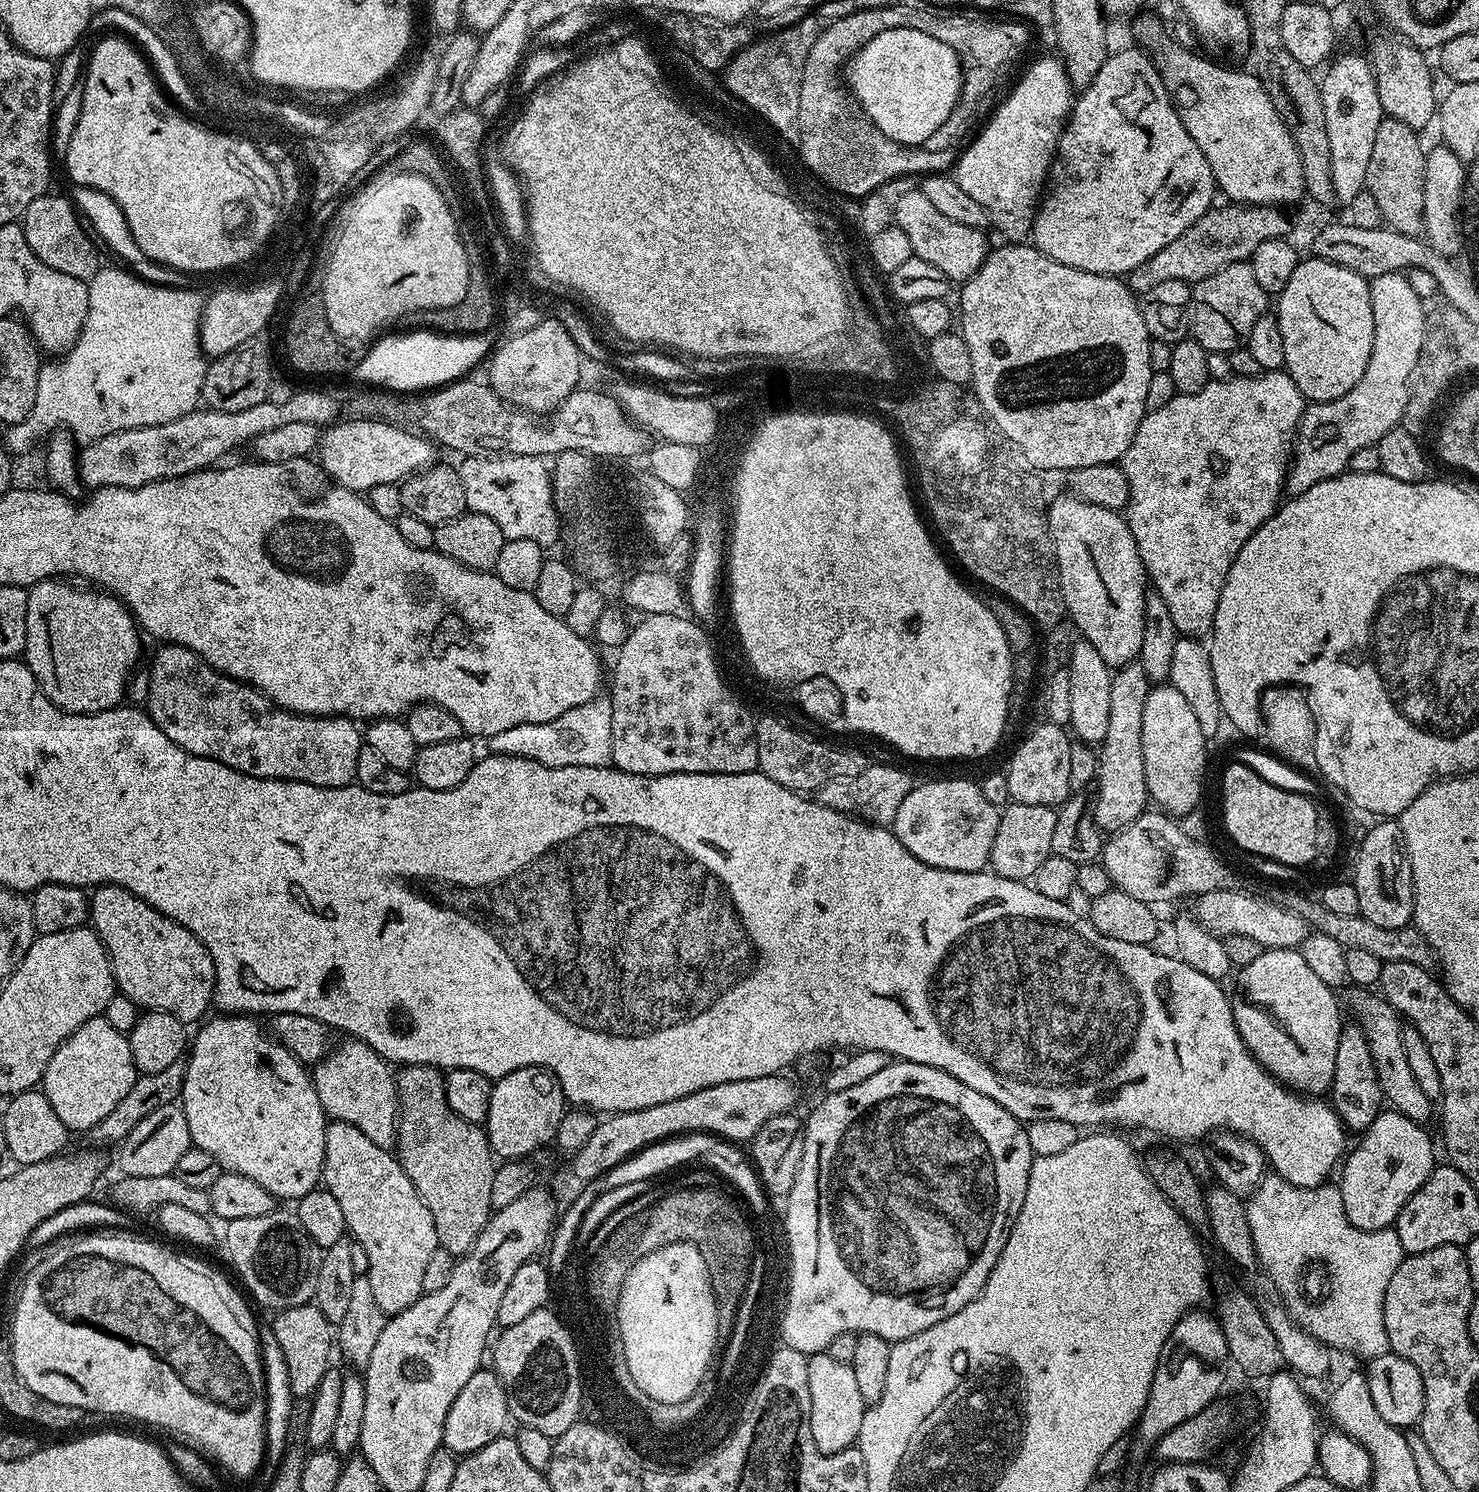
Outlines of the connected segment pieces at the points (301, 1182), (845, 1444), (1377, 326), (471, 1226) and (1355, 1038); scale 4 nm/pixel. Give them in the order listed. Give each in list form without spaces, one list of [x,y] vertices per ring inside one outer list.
[[[216,1014],[213,1020],[207,1020],[205,1019],[199,1025],[199,1027],[201,1026],[200,1033],[191,1037],[190,1051],[187,1053],[184,1064],[184,1088],[180,1092],[180,1100],[186,1114],[186,1126],[190,1126],[190,1138],[193,1145],[206,1150],[206,1154],[214,1154],[214,1158],[218,1158],[223,1171],[246,1174],[246,1178],[251,1178],[254,1182],[258,1182],[258,1186],[270,1190],[270,1194],[276,1197],[277,1201],[295,1202],[300,1200],[321,1183],[324,1175],[324,1151],[326,1150],[326,1130],[328,1129],[322,1110],[322,1102],[318,1102],[318,1094],[314,1090],[314,1082],[309,1069],[301,1064],[297,1056],[290,1054],[290,1050],[286,1050],[286,1046],[282,1046],[279,1040],[269,1035],[265,1029],[264,1033],[260,1029],[259,1022],[256,1021],[259,1019],[253,1018],[251,1015]]]
[[[827,1351],[817,1352],[808,1356],[808,1373],[810,1374],[810,1434],[814,1434],[814,1446],[818,1446],[820,1452],[829,1454],[853,1447],[860,1438],[866,1405],[856,1385],[851,1364],[837,1362],[828,1356]]]
[[[1404,272],[1373,276],[1368,289],[1370,306],[1374,310],[1374,346],[1370,362],[1366,362],[1366,374],[1362,374],[1362,378],[1358,378],[1358,386],[1354,386],[1354,390],[1346,390],[1342,398],[1312,402],[1305,407],[1300,427],[1296,429],[1288,478],[1284,482],[1284,490],[1289,497],[1340,475],[1358,450],[1376,446],[1403,418],[1410,370],[1418,364],[1422,352],[1426,304],[1418,294],[1414,294],[1414,286],[1410,286]]]
[[[410,1064],[401,1067],[395,1077],[396,1099],[400,1102],[395,1155],[434,1218],[437,1245],[453,1258],[462,1257],[478,1242],[478,1234],[482,1234],[494,1211],[490,1206],[490,1185],[494,1183],[497,1161],[488,1133],[481,1125],[466,1122],[466,1118],[458,1118],[450,1110],[441,1069]]]
[[[1355,1022],[1345,1023],[1340,1030],[1338,1050],[1334,1057],[1330,1103],[1340,1121],[1344,1123],[1345,1129],[1355,1134],[1361,1134],[1367,1130],[1382,1111],[1382,1105],[1385,1103],[1378,1082],[1378,1074],[1374,1070],[1374,1058],[1370,1058],[1370,1046],[1366,1042],[1366,1034],[1362,1034],[1359,1024]]]

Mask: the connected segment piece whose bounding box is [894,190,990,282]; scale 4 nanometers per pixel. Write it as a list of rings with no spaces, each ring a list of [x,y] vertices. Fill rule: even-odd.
[[[923,190],[904,192],[894,200],[894,222],[907,235],[912,247],[912,255],[922,258],[922,262],[930,262],[938,266],[942,274],[946,274],[949,282],[968,280],[988,257],[990,243],[984,237],[985,233],[974,226],[962,226],[962,222],[954,222],[946,218],[934,207],[934,202],[926,198]]]

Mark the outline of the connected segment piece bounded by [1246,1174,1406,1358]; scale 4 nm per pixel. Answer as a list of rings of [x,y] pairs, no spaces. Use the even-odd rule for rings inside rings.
[[[1275,1174],[1265,1175],[1251,1196],[1247,1197],[1246,1207],[1259,1267],[1287,1301],[1292,1317],[1315,1340],[1329,1349],[1341,1348],[1344,1352],[1353,1352],[1356,1356],[1364,1356],[1363,1358],[1386,1354],[1390,1349],[1384,1321],[1384,1295],[1386,1286],[1390,1286],[1390,1278],[1394,1278],[1394,1270],[1398,1270],[1406,1255],[1402,1250],[1402,1242],[1398,1242],[1395,1227],[1376,1229],[1373,1232],[1356,1229],[1347,1220],[1342,1194],[1335,1183],[1325,1182],[1317,1188],[1303,1188],[1294,1186]],[[1315,1260],[1321,1260],[1328,1271],[1328,1293],[1317,1304],[1307,1304],[1300,1297],[1300,1275],[1303,1274],[1304,1267]]]

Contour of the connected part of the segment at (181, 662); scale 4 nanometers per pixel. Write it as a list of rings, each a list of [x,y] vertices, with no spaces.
[[[161,643],[148,668],[146,711],[158,730],[182,750],[195,756],[222,762],[242,774],[263,780],[293,780],[319,788],[341,788],[356,778],[362,732],[357,721],[347,716],[301,716],[272,703],[250,684],[242,684],[212,668],[198,654],[180,644]]]

